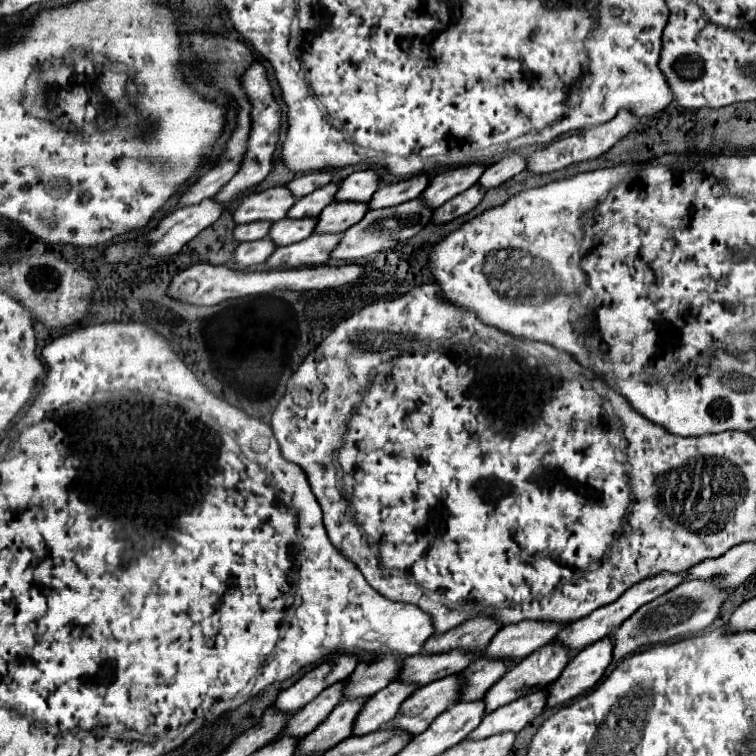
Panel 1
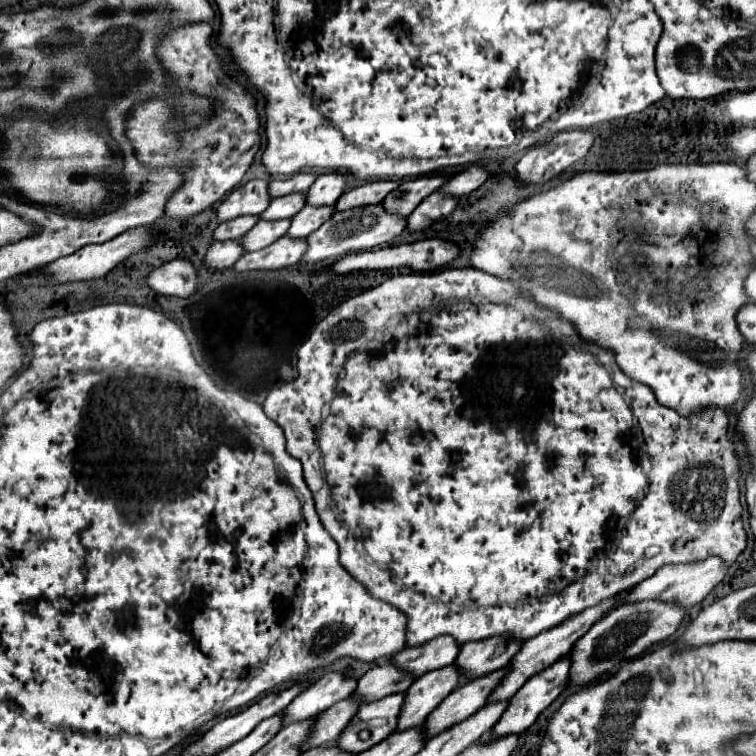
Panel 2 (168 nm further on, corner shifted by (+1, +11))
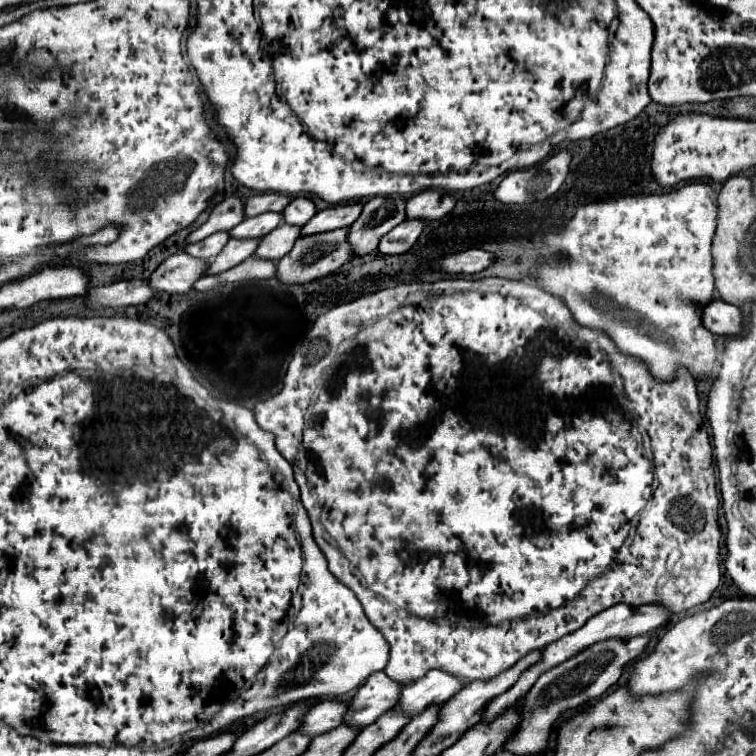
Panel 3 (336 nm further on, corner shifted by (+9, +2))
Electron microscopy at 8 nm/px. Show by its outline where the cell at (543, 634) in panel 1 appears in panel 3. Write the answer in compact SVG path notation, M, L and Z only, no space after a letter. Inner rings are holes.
M429 670L421 680L403 688L397 708L413 716L425 710L427 706L447 702L447 698L455 696L459 690L463 690L463 686L465 684L459 678L443 670Z

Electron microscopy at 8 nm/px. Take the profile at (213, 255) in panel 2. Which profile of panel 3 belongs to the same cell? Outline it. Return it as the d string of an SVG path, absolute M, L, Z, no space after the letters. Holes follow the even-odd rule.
M179 252L169 256L153 274L151 288L167 294L185 294L193 288L193 284L207 274L207 266L211 262L203 258L193 258L187 252Z

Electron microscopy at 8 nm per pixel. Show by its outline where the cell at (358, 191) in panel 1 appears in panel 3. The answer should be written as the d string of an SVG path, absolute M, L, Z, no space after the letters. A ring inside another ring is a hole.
M297 196L291 200L291 204L283 210L283 218L287 224L297 224L297 226L303 226L305 222L309 222L313 216L315 216L317 208L313 204L311 198L305 198L305 196Z

